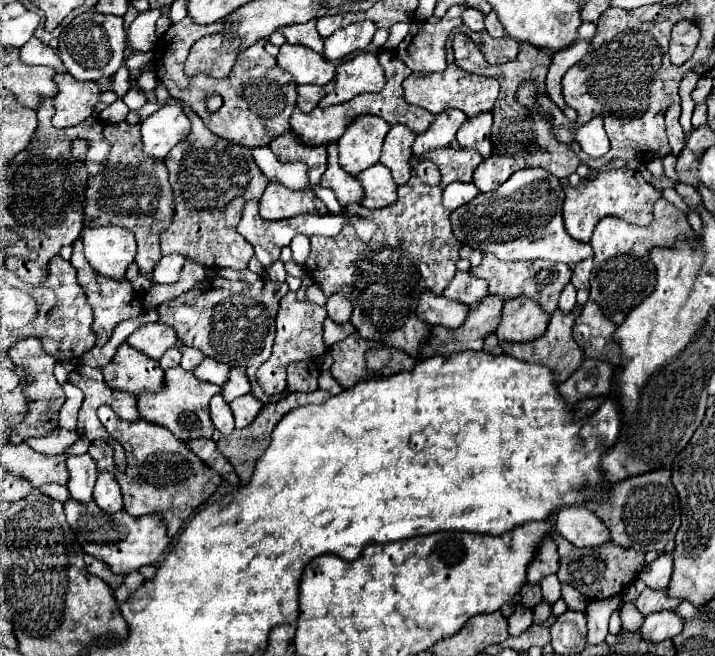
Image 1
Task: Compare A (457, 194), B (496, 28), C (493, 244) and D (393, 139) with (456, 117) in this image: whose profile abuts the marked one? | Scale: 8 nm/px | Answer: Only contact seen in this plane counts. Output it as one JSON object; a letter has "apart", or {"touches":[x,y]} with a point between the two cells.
{"A":"apart","B":"apart","C":"apart","D":{"touches":[412,144]}}

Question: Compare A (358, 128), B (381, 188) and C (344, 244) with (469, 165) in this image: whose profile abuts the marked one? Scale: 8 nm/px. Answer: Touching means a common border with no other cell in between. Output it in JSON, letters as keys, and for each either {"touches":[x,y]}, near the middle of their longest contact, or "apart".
{"A":"apart","B":"apart","C":{"touches":[436,167]}}

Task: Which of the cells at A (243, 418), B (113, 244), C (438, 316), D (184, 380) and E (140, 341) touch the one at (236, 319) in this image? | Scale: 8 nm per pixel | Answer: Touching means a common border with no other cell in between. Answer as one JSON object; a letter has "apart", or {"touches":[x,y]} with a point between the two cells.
{"A":{"touches":[257,397]},"B":"apart","C":"apart","D":"apart","E":{"touches":[172,327]}}

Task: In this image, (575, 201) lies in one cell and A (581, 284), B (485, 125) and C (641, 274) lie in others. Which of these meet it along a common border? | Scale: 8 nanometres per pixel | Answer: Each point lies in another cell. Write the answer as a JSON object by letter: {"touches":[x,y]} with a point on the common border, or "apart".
{"A":"apart","B":"apart","C":{"touches":[626,220]}}

